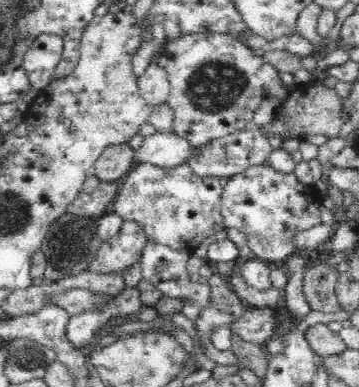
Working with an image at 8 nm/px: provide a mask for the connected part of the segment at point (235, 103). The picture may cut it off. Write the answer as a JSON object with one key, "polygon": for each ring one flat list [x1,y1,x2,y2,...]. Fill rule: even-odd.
{"polygon":[[225,34,183,35,167,43,164,51,157,56,157,64,168,75,170,94,166,104,173,112,172,132,196,148,224,135,231,135,252,124,255,111,265,97,276,97,280,103,288,96,291,87,281,82,276,67,265,63,261,56,253,54,253,49,242,39,231,39]]}

